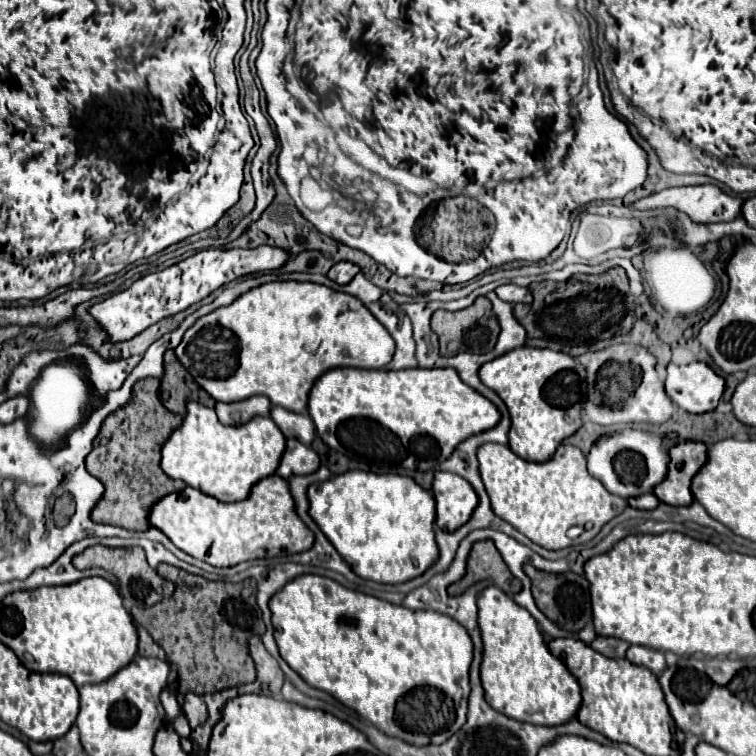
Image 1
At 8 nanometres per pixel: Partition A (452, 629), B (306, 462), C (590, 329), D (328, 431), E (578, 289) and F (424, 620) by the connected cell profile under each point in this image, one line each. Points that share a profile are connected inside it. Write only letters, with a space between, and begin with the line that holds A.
A F
B
C E
D

